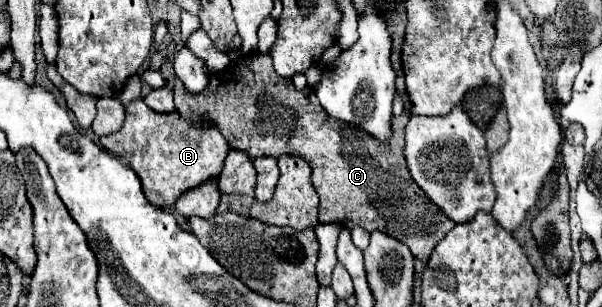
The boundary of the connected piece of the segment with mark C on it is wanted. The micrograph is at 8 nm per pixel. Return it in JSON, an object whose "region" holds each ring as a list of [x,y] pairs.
{"region":[[[250,54],[248,66],[244,62],[232,62],[226,70],[214,72],[210,76],[210,84],[200,94],[186,92],[186,88],[176,80],[174,104],[176,104],[176,112],[188,122],[208,122],[220,128],[230,148],[246,152],[252,160],[258,156],[278,158],[282,154],[294,154],[304,158],[312,168],[312,186],[320,196],[320,208],[318,208],[320,222],[336,222],[350,230],[354,226],[360,226],[366,232],[380,230],[406,244],[414,254],[414,258],[422,260],[424,264],[428,262],[430,252],[442,240],[442,236],[446,236],[446,232],[456,226],[448,216],[444,216],[444,212],[440,212],[428,200],[428,196],[414,184],[408,172],[402,150],[404,150],[404,128],[410,118],[410,112],[392,116],[390,120],[392,136],[390,140],[386,140],[386,144],[382,144],[382,140],[374,140],[374,136],[366,136],[360,128],[354,128],[352,124],[342,124],[340,120],[326,116],[326,110],[320,106],[320,102],[314,96],[314,88],[296,90],[292,80],[286,80],[274,72],[270,54]]]}

